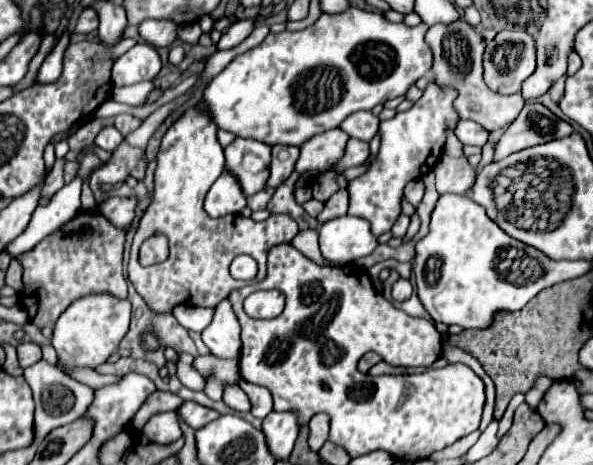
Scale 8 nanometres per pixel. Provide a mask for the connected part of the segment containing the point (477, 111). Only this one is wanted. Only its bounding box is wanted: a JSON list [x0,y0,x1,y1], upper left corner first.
[426,20,524,132]

